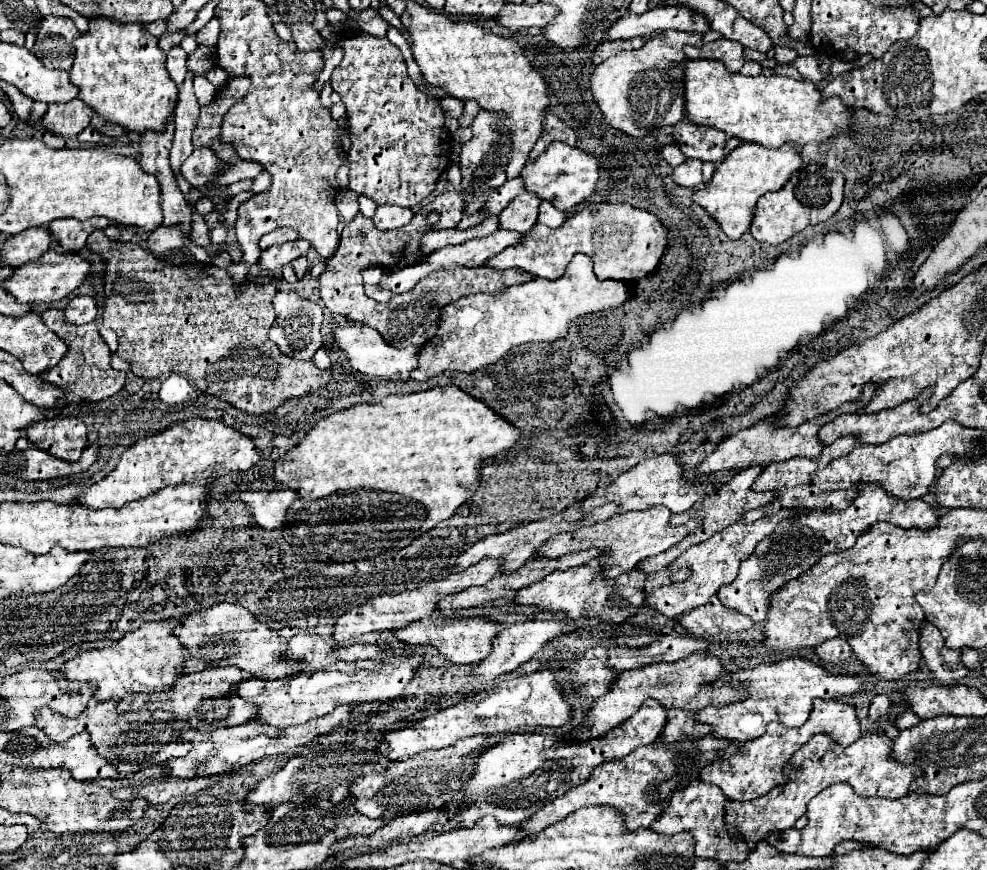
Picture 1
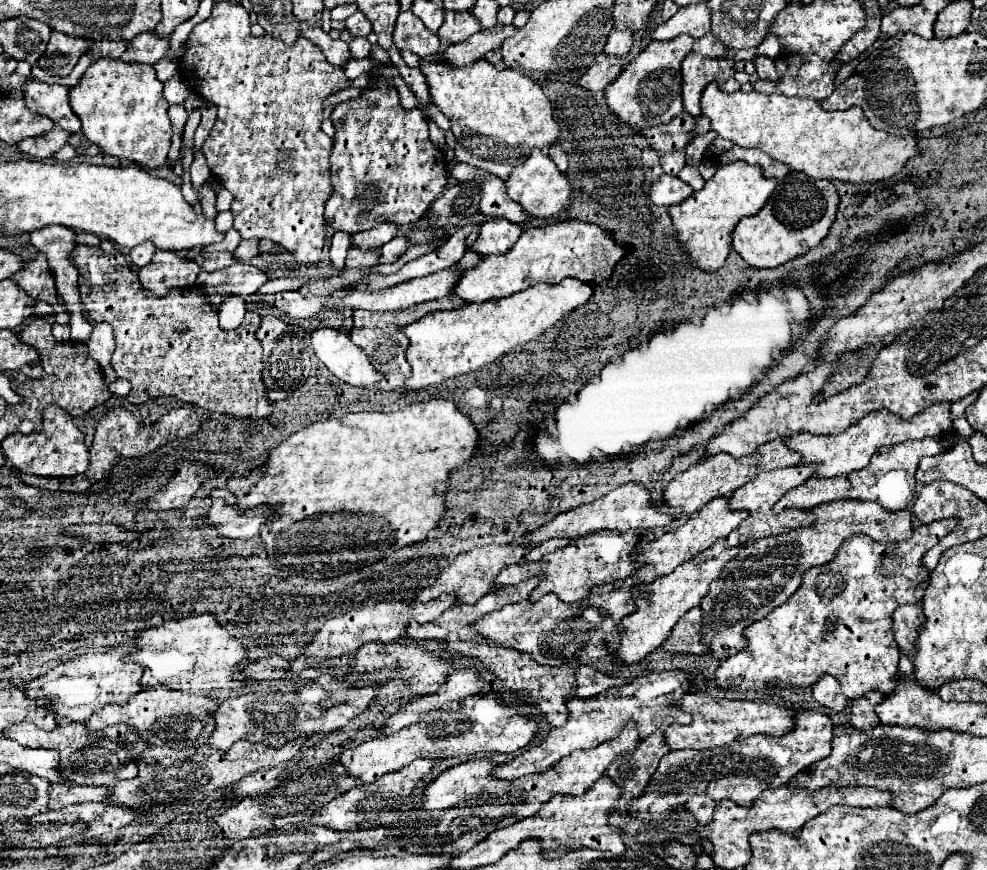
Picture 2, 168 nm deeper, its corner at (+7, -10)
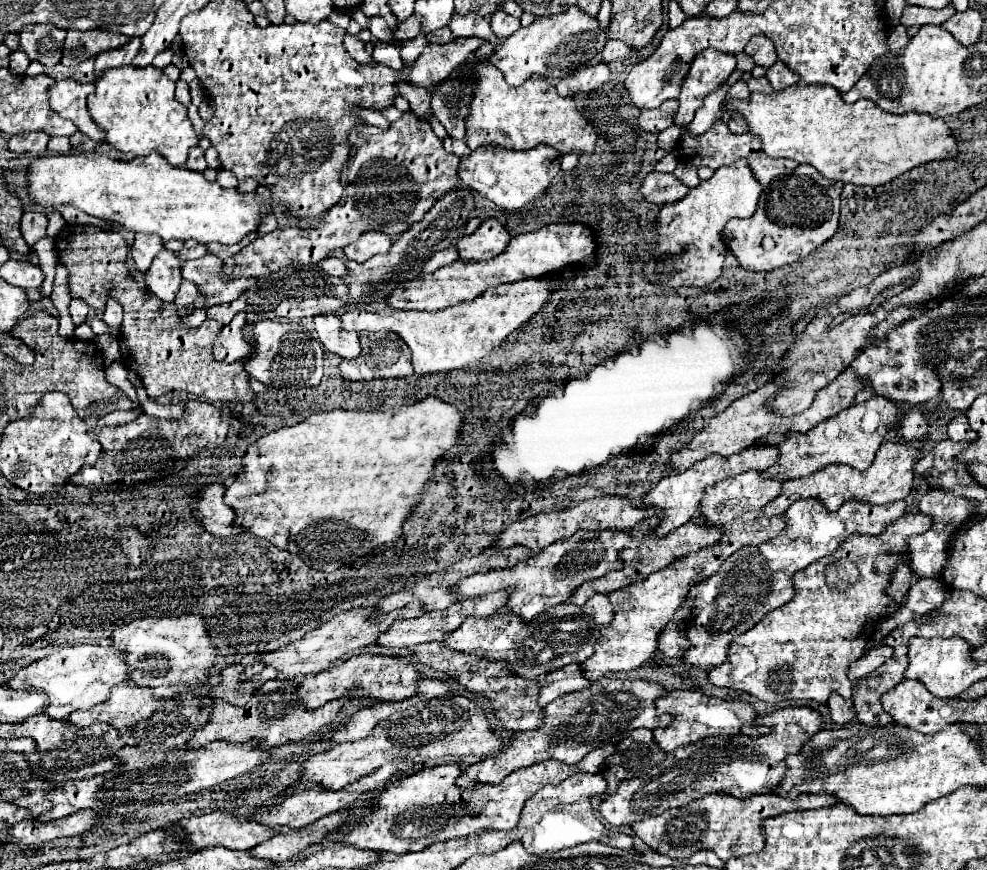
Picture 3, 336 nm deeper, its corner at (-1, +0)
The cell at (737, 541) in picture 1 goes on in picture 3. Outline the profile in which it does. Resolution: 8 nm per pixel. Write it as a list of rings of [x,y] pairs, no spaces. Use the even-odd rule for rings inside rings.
[[[667,567],[667,569],[653,573],[651,577],[643,579],[643,581],[631,583],[631,585],[611,593],[609,599],[615,609],[615,619],[597,631],[595,653],[583,663],[583,669],[587,673],[591,673],[593,679],[597,679],[605,673],[631,671],[631,669],[643,665],[657,649],[659,633],[673,619],[675,611],[681,609],[681,605],[685,603],[695,575],[697,575],[695,569]]]

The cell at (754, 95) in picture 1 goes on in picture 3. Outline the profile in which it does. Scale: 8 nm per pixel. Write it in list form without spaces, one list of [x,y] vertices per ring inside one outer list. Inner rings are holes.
[[[797,83],[771,95],[749,93],[747,99],[727,101],[727,113],[745,119],[749,131],[763,141],[767,155],[809,163],[831,181],[877,187],[921,163],[957,155],[955,137],[943,119],[925,113],[893,115],[869,99],[849,105],[831,85]]]

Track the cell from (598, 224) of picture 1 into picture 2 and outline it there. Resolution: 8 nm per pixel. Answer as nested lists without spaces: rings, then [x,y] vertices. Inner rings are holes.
[[[563,221],[547,227],[527,229],[519,241],[503,255],[481,257],[471,269],[461,269],[459,281],[453,293],[465,303],[483,303],[487,299],[509,297],[535,283],[559,283],[565,277],[579,279],[583,283],[599,283],[611,277],[615,263],[625,253],[625,247],[615,243],[611,235],[593,223]]]

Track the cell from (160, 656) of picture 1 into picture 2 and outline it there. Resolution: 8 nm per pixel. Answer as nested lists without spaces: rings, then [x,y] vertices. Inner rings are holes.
[[[117,651],[103,653],[97,657],[75,659],[75,667],[83,667],[81,675],[77,669],[73,671],[73,659],[69,659],[25,685],[25,697],[39,699],[41,707],[47,707],[55,713],[57,723],[83,723],[97,709],[103,709],[111,703],[127,703],[131,695],[141,691],[139,681],[143,675],[142,667],[123,661],[121,655],[117,655]]]

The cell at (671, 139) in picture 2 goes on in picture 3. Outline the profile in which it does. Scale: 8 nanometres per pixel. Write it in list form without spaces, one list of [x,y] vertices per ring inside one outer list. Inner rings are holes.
[[[665,101],[665,103],[663,103],[661,107],[657,107],[657,109],[649,109],[649,111],[643,109],[641,115],[639,115],[639,125],[641,125],[641,129],[657,135],[657,133],[661,133],[663,129],[675,125],[673,117],[675,117],[675,113],[677,113],[677,107],[679,107],[677,101]]]

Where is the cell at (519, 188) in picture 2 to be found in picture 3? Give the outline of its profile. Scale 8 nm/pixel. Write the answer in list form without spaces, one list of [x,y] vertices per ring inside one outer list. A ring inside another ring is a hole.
[[[485,145],[483,149],[473,151],[471,157],[461,159],[461,163],[459,163],[459,177],[461,177],[463,185],[467,189],[475,189],[477,193],[491,199],[497,207],[507,209],[507,211],[521,209],[521,207],[529,205],[533,199],[541,197],[551,187],[551,183],[559,175],[559,171],[561,171],[561,155],[559,155],[557,149],[551,149],[549,145],[537,145],[529,151],[505,151],[505,149],[499,149],[499,147]]]

